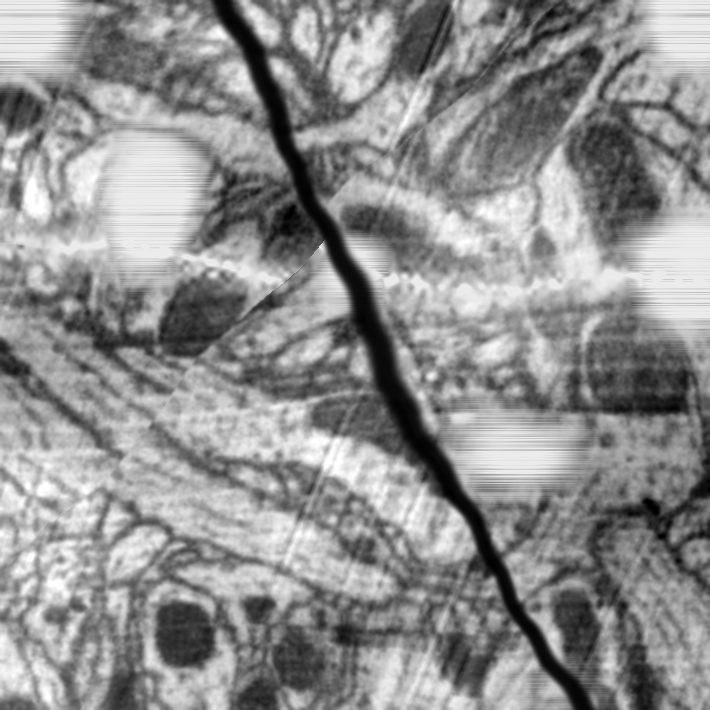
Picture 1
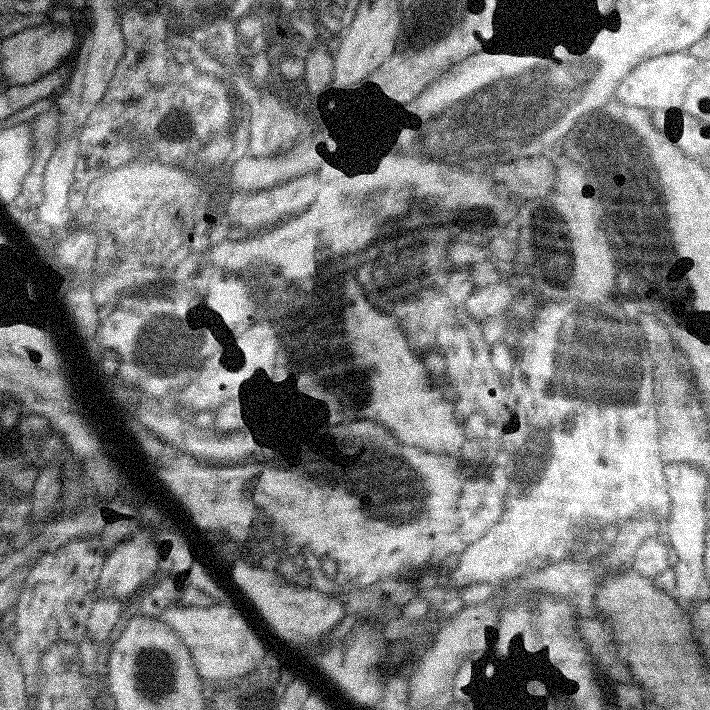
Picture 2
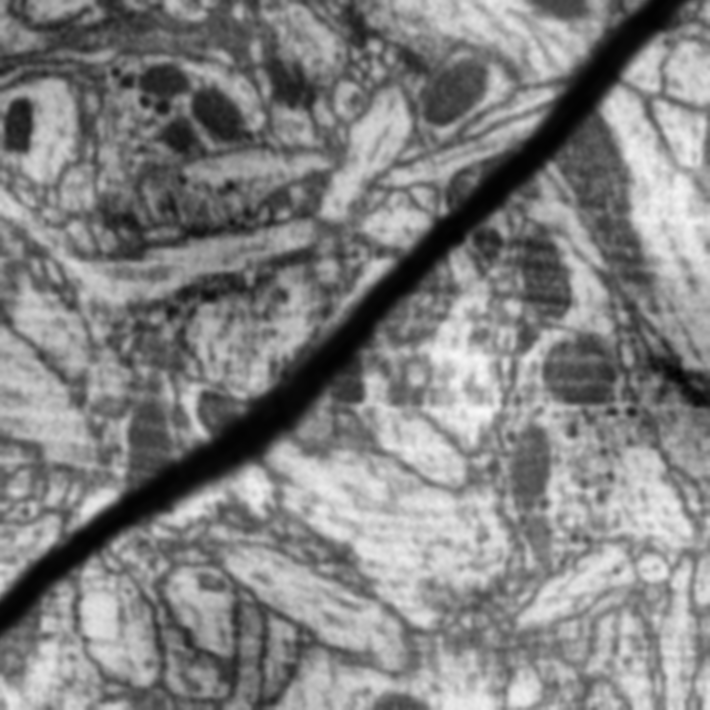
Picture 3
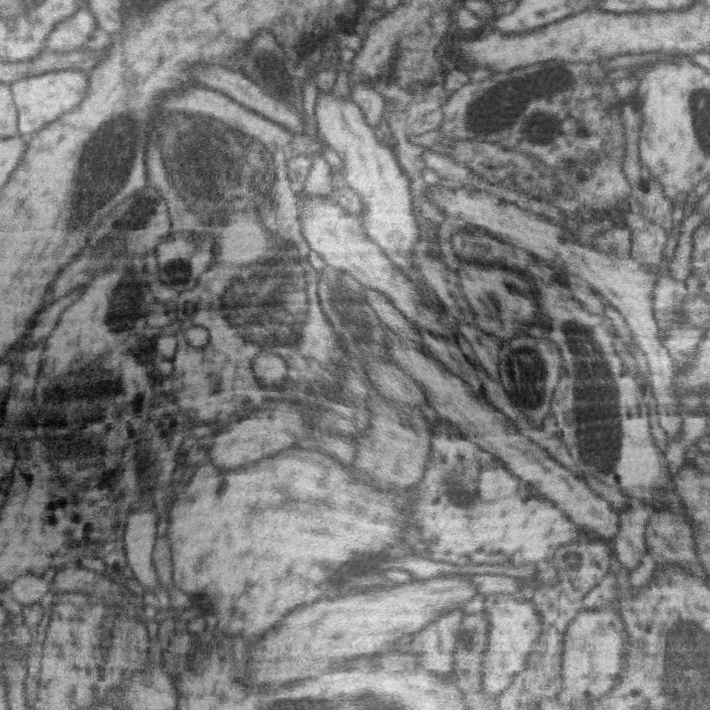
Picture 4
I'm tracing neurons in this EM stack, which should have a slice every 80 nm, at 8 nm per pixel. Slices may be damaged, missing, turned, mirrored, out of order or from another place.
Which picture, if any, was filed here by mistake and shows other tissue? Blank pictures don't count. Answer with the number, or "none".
none

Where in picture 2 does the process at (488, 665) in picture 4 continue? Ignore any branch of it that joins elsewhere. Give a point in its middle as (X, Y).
(222, 633)

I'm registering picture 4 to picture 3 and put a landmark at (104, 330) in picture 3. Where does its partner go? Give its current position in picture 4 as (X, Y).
(633, 313)

